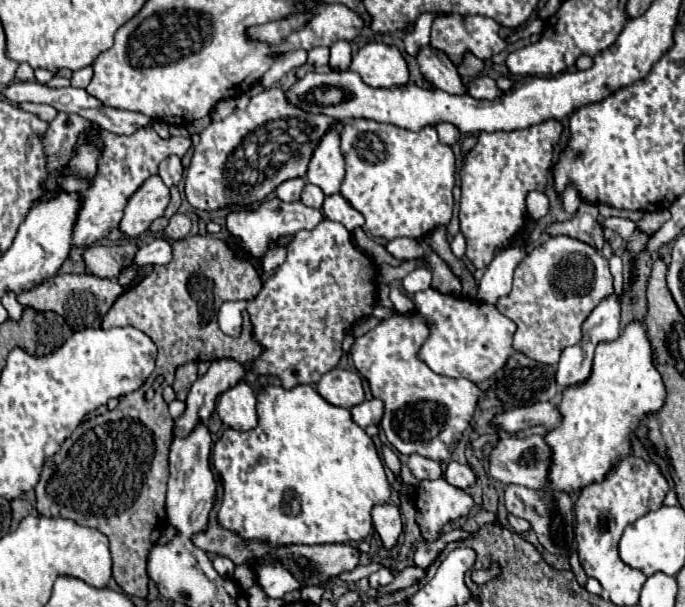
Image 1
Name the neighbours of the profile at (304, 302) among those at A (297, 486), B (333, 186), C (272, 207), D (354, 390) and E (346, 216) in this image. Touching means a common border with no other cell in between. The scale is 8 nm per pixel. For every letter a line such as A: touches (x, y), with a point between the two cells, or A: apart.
A: touches (295, 385)
B: apart
C: touches (309, 229)
D: touches (326, 372)
E: touches (339, 223)

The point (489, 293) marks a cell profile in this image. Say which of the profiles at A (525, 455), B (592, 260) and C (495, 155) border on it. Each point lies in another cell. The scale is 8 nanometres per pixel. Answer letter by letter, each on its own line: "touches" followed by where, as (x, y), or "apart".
A: apart
B: touches (512, 279)
C: touches (494, 256)

